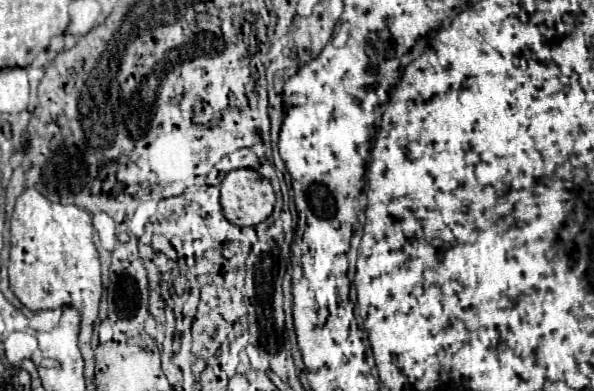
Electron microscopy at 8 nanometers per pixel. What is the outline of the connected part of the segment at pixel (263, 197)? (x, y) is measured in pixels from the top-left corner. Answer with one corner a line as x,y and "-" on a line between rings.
232,170
222,180
220,204
230,224
256,226
272,214
274,190
272,184
256,170

